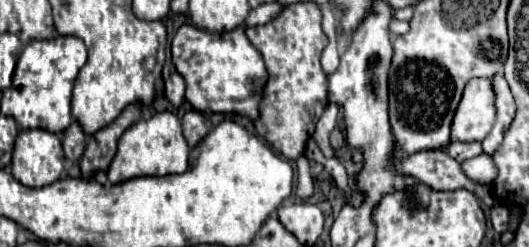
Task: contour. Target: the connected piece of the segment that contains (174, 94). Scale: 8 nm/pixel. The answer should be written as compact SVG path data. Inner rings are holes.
M172 73L166 79L166 99L174 105L180 107L184 101L184 79L180 77L179 73Z

